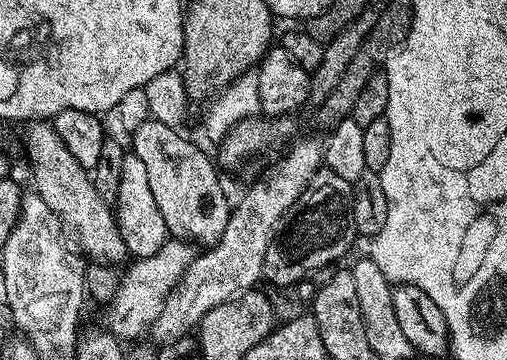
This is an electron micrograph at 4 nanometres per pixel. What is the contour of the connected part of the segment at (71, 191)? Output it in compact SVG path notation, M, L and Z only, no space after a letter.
M30 121L24 128L23 142L27 160L31 163L31 176L35 179L34 192L45 201L49 210L53 210L53 214L57 214L57 218L61 218L63 227L73 237L84 257L112 266L122 265L129 256L123 235L119 233L112 205L97 194L90 171L83 168L77 158L73 158L50 121Z

